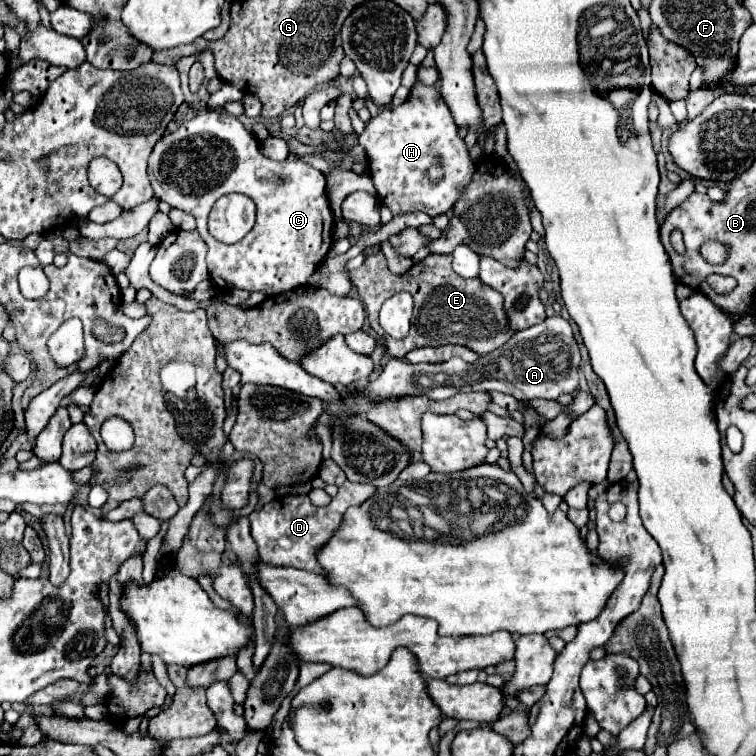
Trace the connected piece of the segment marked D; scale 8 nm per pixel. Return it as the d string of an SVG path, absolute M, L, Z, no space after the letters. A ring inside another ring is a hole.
M345 480L345 484L339 486L339 492L331 500L331 504L323 508L313 506L305 494L299 494L299 496L275 498L273 502L267 502L261 510L253 510L249 514L251 536L257 542L261 560L269 564L277 564L277 566L293 566L293 568L303 568L303 570L321 574L313 552L317 552L317 548L325 544L325 540L329 540L335 528L339 528L341 516L345 514L345 510L349 506L363 504L373 492L375 492L373 484Z

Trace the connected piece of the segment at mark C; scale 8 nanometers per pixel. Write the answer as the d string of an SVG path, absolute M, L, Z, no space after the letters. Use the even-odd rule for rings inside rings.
M205 110L193 120L181 124L181 134L163 134L155 144L149 158L149 178L155 196L173 208L185 210L197 218L197 232L207 244L207 266L211 280L221 292L241 288L249 292L263 292L275 296L277 292L287 292L307 284L307 278L321 264L333 242L333 212L325 196L325 176L303 160L297 162L273 162L265 158L259 150L259 140L245 130L245 126L231 114L219 114L215 110ZM229 192L243 192L257 204L257 222L253 230L235 244L223 244L209 236L207 216L213 204Z

